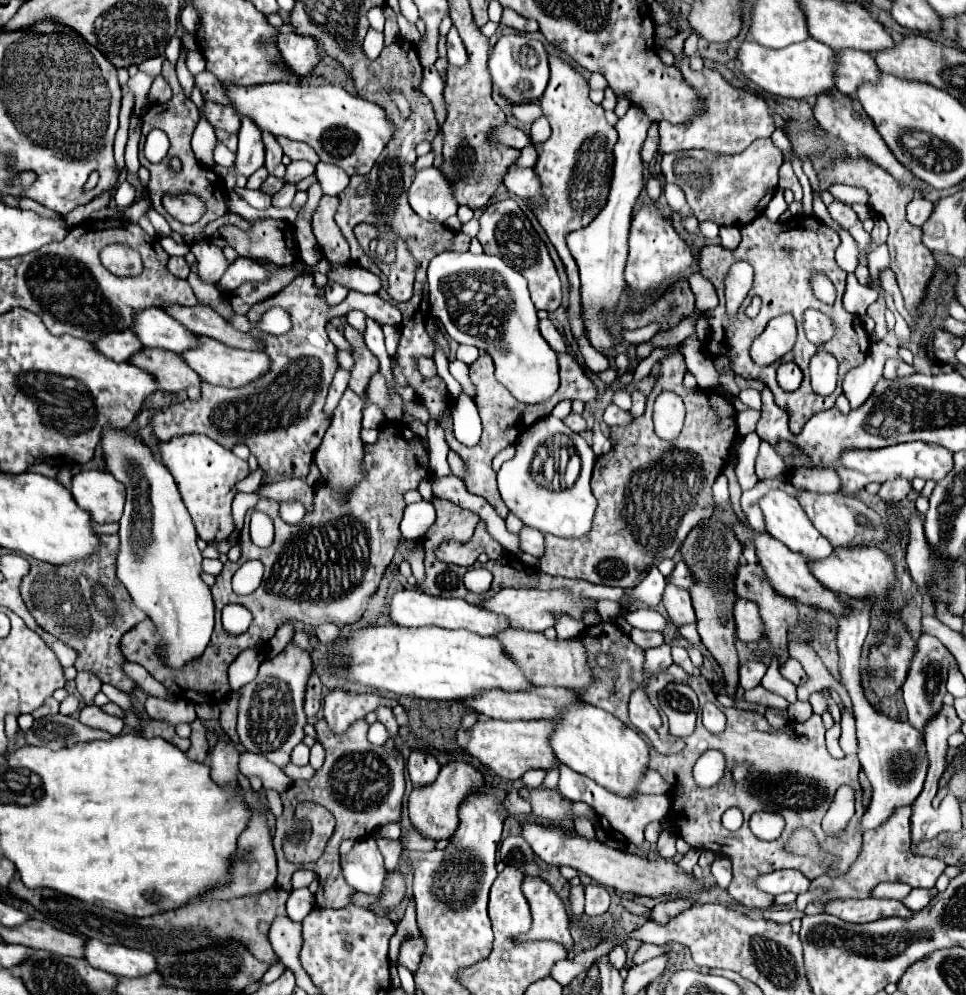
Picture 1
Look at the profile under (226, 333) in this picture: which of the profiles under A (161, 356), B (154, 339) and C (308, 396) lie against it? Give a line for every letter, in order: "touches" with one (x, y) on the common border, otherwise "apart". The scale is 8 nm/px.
A: apart
B: touches (179, 322)
C: touches (257, 338)

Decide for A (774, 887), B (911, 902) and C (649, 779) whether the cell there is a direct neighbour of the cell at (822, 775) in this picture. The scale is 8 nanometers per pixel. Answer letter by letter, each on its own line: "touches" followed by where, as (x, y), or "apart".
A: touches (775, 871)
B: apart
C: touches (662, 777)

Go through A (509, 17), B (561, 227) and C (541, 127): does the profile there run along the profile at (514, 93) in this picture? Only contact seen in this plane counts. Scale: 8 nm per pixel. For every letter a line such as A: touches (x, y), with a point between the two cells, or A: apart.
A: touches (524, 33)
B: touches (548, 78)
C: apart

